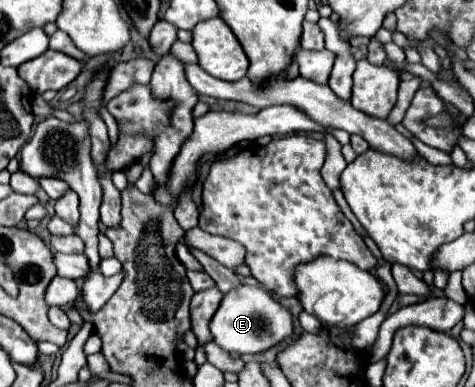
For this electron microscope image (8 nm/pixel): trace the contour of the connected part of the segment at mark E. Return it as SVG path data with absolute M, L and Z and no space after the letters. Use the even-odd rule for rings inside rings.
M241 284L223 296L223 300L209 324L209 330L213 334L213 342L217 346L221 346L223 350L237 352L237 354L257 354L257 352L265 352L265 350L281 344L285 338L289 338L295 330L293 324L295 324L293 314L285 306L281 306L271 296L271 292L267 292L265 288L259 288L259 286Z

